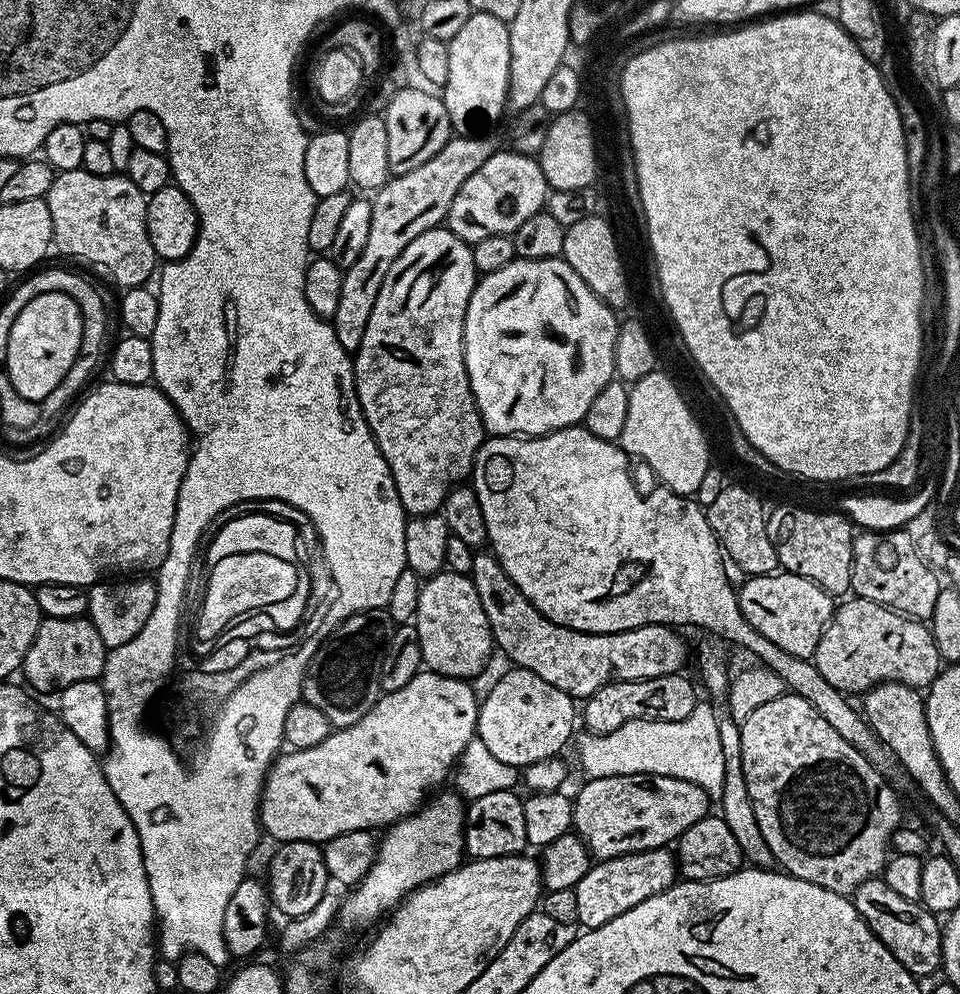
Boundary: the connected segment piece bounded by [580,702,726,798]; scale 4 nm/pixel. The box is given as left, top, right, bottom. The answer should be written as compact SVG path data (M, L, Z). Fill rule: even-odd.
M700 702L690 718L682 718L678 722L631 720L609 732L584 734L580 740L580 768L590 780L622 774L682 778L702 786L709 797L716 798L723 790L726 774L719 725L717 713L712 713L710 705Z

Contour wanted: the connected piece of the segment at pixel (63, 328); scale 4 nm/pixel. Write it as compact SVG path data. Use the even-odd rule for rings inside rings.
M82 295L82 311L87 316L87 337L83 359L72 366L76 344L80 344L80 316L76 316L76 304L72 304L68 296L40 296L40 300L32 300L32 304L24 308L24 316L20 316L20 320L16 320L16 328L12 328L12 344L8 344L8 365L2 370L22 398L37 402L44 400L66 376L68 388L60 388L60 404L67 409L64 400L71 405L81 395L80 387L91 378L96 368L96 359L100 356L100 347L104 344L103 298Z

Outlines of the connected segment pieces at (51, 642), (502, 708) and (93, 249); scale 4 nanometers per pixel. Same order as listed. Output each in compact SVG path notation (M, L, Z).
M44 618L34 634L34 642L24 659L22 676L28 679L27 687L33 693L59 694L76 682L99 681L104 675L106 649L98 630L87 618Z
M515 666L509 669L509 672L504 672L497 678L496 685L485 696L483 693L479 701L476 736L486 742L490 754L494 754L498 762L506 762L518 770L524 770L533 764L561 755L560 751L567 746L568 739L572 736L572 727L578 724L578 704L565 692L558 690L558 686L550 686L550 682L538 678L538 674Z
M84 168L61 172L50 186L46 199L52 219L55 251L65 252L68 256L77 256L80 260L89 260L92 264L101 264L124 290L147 285L151 276L153 279L158 268L158 257L150 242L146 226L148 201L144 192L138 190L138 186L134 186L134 182L130 182L127 175L90 174Z

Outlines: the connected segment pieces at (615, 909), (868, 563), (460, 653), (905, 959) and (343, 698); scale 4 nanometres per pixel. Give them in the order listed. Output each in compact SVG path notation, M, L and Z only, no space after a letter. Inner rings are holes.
M667 847L622 854L618 858L593 863L575 886L578 898L576 924L584 930L606 926L606 922L614 922L618 914L626 914L626 910L638 906L638 902L646 902L646 898L662 894L671 884L677 883L677 880L676 857Z
M904 530L861 531L852 542L852 587L859 599L878 602L903 616L921 622L931 621L942 581L920 557L917 541Z
M445 570L427 577L420 585L414 623L427 671L471 681L494 653L490 622L486 622L486 610L482 610L482 598L474 590L471 575Z
M873 878L862 882L850 896L852 905L862 914L866 926L874 930L874 934L910 970L910 974L917 978L932 976L941 971L944 959L942 958L942 924L933 913L923 904L902 898L890 886L886 886L883 878Z
M374 608L370 612L355 612L350 618L336 625L312 656L308 663L308 673L304 676L302 700L310 706L318 706L318 710L322 710L322 714L326 714L326 718L332 723L333 729L354 726L354 722L365 716L380 699L380 659L384 657L384 645L392 637L393 627L391 616L383 608Z

